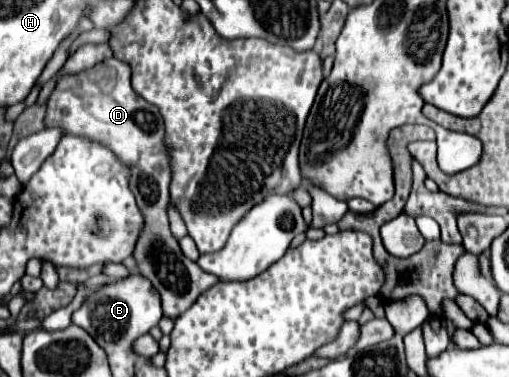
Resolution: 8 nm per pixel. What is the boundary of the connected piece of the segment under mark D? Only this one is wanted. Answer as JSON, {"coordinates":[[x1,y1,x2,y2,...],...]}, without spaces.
{"coordinates":[[108,58,92,68,78,74,62,74,48,98,46,106,46,128,62,128,64,134,90,138,110,148,116,158,130,170,130,190,136,196,138,208,144,214,146,226,134,250,138,270,146,276,162,296,164,316,176,320,184,314,196,298,218,282,216,276,206,274,188,260,178,240,170,234,168,226,168,184,170,184,170,162,164,148,164,120,160,110,138,96,130,86,130,66,122,60]]}

